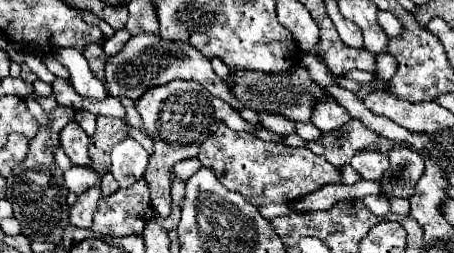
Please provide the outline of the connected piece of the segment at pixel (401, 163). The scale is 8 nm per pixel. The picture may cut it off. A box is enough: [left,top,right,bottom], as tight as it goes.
[380,145,424,199]

